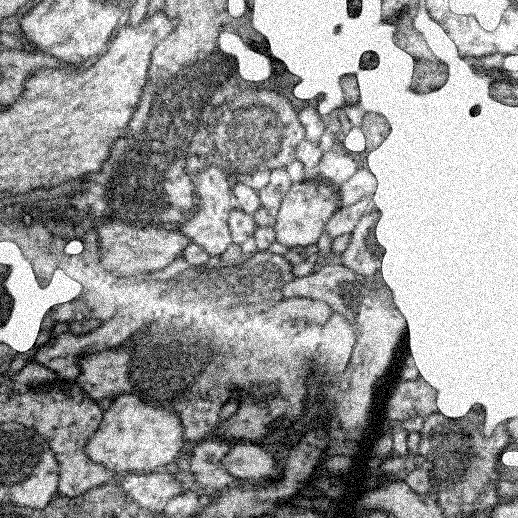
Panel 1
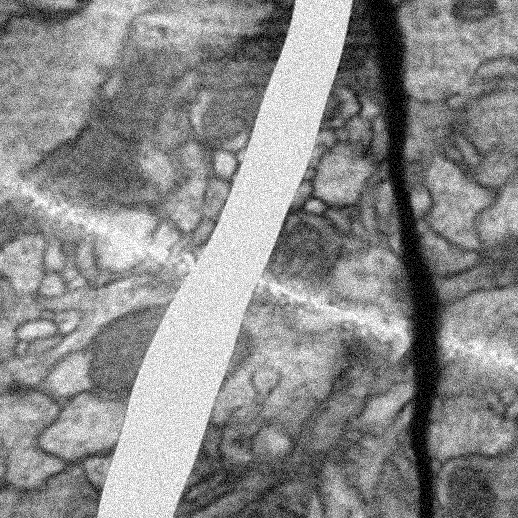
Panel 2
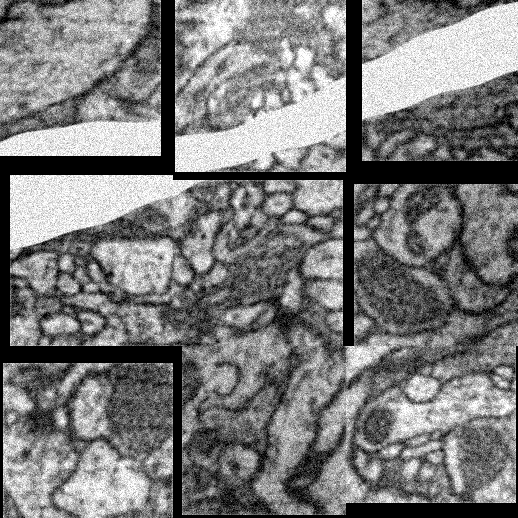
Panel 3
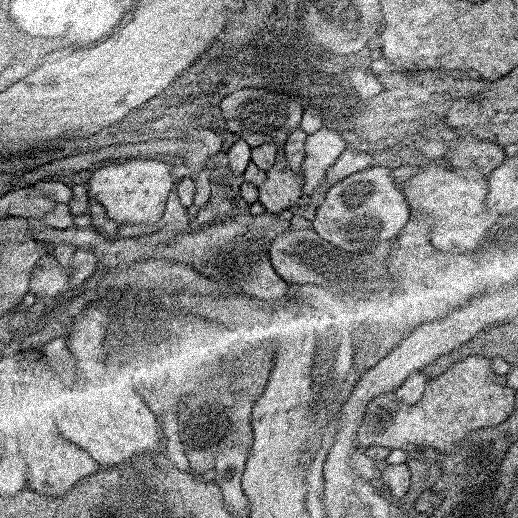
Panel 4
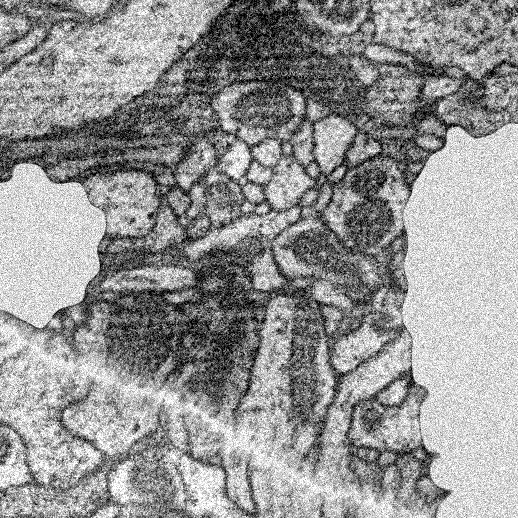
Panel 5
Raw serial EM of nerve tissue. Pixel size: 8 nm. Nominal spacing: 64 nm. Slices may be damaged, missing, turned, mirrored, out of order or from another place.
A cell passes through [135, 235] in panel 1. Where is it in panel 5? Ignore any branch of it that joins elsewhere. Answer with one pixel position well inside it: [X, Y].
[119, 204]

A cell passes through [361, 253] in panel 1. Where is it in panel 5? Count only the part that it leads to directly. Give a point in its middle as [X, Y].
[373, 205]

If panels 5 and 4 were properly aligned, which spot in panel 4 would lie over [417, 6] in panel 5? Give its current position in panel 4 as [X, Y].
[431, 12]

